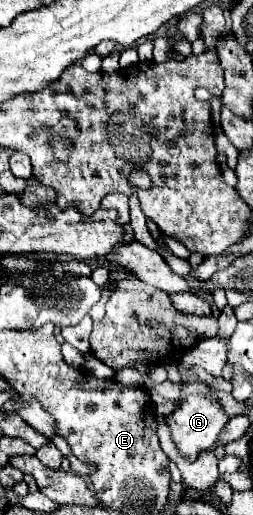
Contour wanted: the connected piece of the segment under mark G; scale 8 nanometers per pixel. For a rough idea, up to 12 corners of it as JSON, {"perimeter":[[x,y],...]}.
{"perimeter":[[214,389],[192,393],[166,417],[176,447],[194,461],[218,445],[230,415]]}

